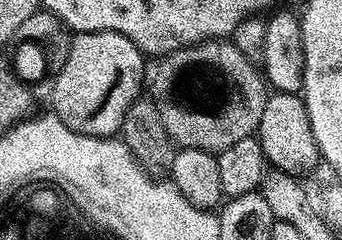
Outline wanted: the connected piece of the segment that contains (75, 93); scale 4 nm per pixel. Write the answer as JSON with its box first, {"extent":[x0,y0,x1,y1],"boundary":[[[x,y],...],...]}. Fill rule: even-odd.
{"extent":[52,31,145,137],"boundary":[[[82,31],[71,36],[66,65],[55,72],[56,88],[52,91],[52,103],[57,119],[80,135],[112,137],[123,128],[124,118],[133,110],[132,102],[140,95],[140,82],[145,82],[145,56],[126,36],[113,31]]]}

